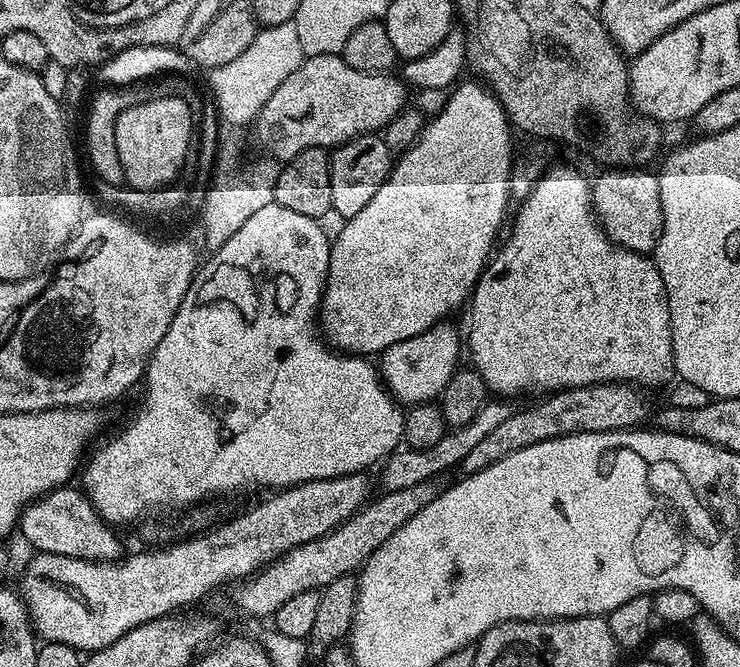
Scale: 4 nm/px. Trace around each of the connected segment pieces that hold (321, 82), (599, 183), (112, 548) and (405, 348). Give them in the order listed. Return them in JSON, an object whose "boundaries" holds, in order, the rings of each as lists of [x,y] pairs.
{"boundaries":[[[[340,54],[309,56],[270,95],[254,128],[258,135],[268,136],[268,148],[280,162],[293,160],[302,150],[332,150],[356,136],[379,133],[406,107],[409,89],[403,79],[394,77],[354,70]]],[[[604,170],[592,185],[592,211],[604,232],[620,248],[655,253],[664,229],[659,175],[652,170]]],[[[72,487],[56,488],[32,501],[20,514],[18,532],[36,552],[79,560],[119,561],[125,552],[123,542],[116,537],[117,531],[96,513],[96,507],[79,487]]],[[[448,322],[435,324],[429,332],[406,338],[390,346],[379,357],[378,371],[384,387],[401,405],[413,406],[435,401],[444,391],[444,387],[452,381],[452,376],[461,363],[462,336],[461,333],[459,336],[450,325]]]]}

